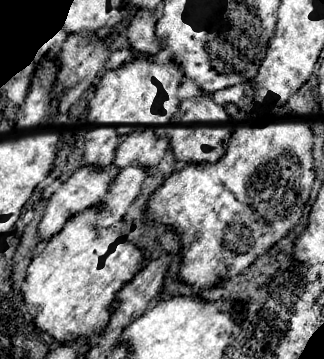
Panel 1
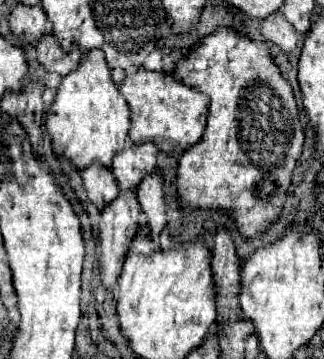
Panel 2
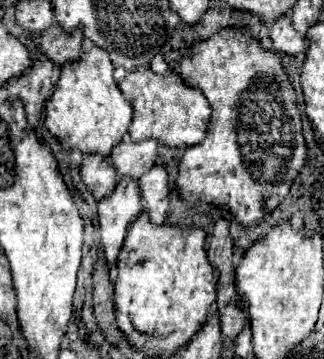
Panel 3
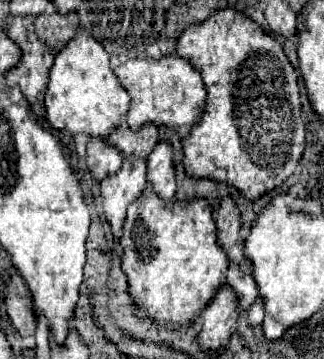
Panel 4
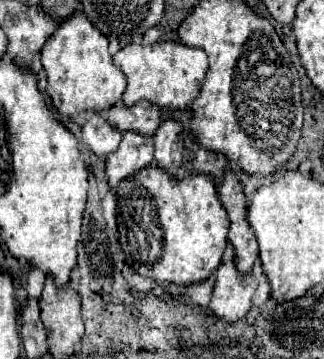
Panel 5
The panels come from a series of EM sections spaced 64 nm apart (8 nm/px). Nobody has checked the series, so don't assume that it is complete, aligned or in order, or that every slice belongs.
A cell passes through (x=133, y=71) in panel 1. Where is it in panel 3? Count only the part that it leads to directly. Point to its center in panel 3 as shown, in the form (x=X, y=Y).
(x=89, y=112)

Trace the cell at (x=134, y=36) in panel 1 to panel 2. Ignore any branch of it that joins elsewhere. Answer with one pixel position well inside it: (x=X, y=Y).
(x=49, y=52)

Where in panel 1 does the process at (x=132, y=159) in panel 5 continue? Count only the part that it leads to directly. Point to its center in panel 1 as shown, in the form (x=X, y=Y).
(x=87, y=186)

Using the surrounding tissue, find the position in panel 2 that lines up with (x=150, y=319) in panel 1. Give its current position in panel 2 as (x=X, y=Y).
(x=243, y=307)

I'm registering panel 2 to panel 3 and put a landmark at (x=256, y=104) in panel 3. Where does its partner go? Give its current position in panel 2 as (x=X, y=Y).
(x=254, y=93)

